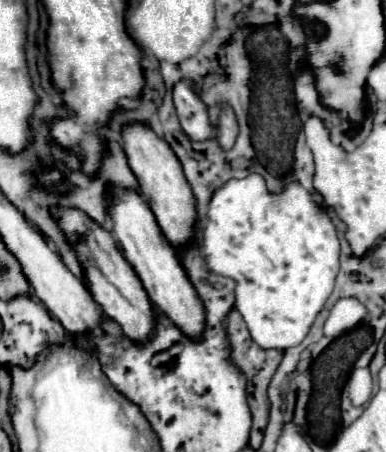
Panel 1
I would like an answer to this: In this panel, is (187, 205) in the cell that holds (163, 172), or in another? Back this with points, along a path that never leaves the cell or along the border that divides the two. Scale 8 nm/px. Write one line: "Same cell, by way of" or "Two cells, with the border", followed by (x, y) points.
Same cell, by way of (164, 185)

